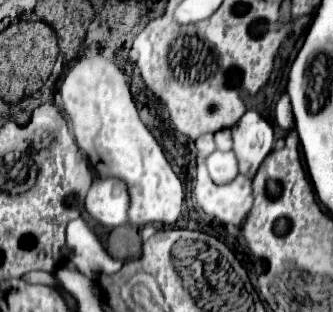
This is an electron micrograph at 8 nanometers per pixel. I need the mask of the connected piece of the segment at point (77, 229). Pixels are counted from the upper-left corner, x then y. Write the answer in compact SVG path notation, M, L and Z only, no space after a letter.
M80 216L76 220L70 220L68 228L66 228L66 244L72 250L72 262L76 264L76 268L80 272L84 272L86 276L92 274L114 274L122 268L122 260L112 258L102 242L98 240L98 236L90 230L90 226L86 224L86 220Z

